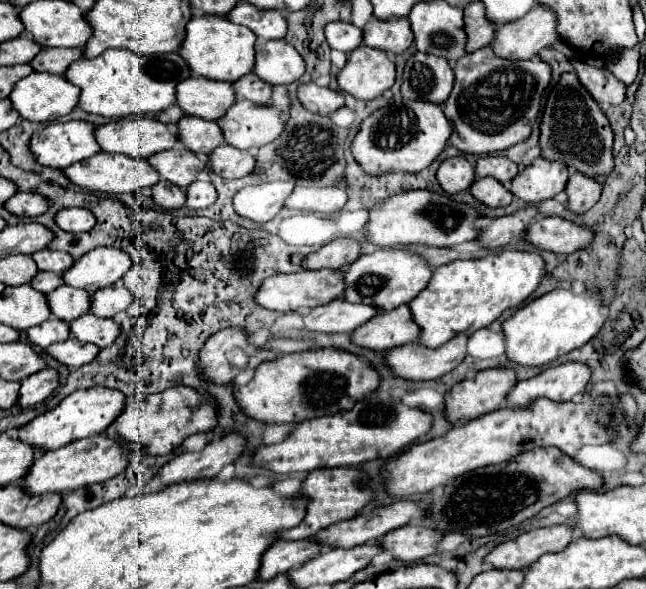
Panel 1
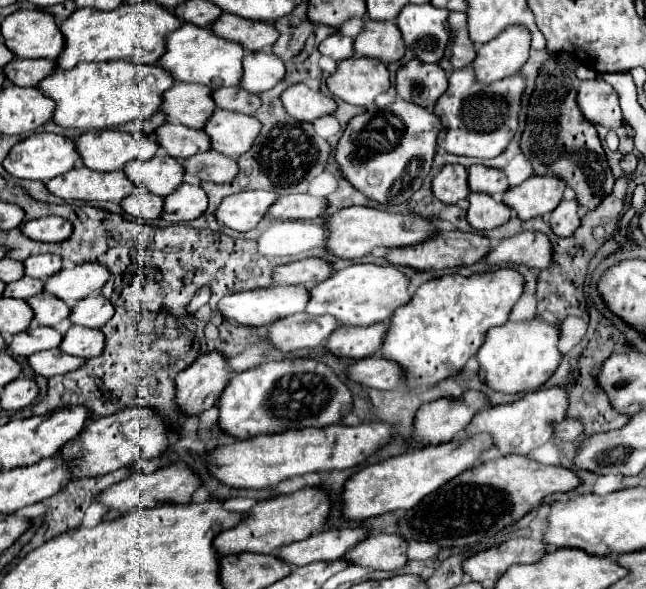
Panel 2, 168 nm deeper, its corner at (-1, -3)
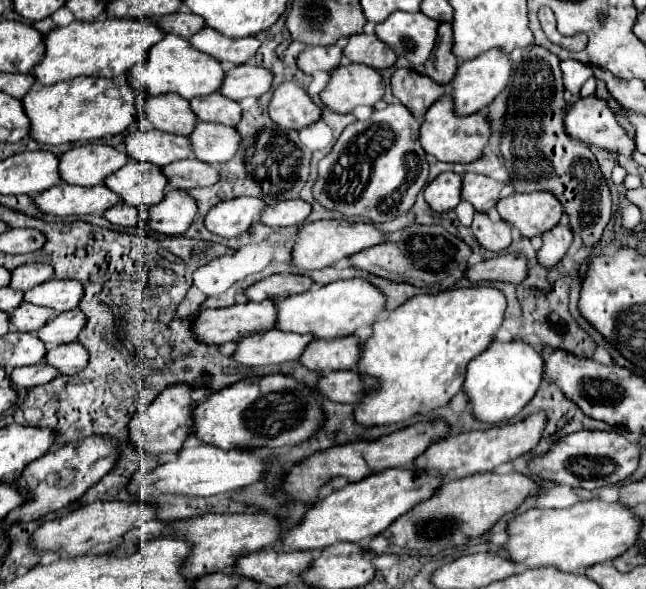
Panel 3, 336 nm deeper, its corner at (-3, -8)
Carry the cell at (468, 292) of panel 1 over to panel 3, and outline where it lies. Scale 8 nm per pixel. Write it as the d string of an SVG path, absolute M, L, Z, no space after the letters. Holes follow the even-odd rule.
M468 286L468 288L452 288L436 294L416 294L406 300L396 310L386 312L372 326L372 336L362 346L362 358L358 372L366 376L374 376L380 380L380 386L368 392L364 400L356 406L354 418L364 426L378 424L396 424L412 418L420 410L434 410L452 400L452 396L462 388L466 366L472 358L484 352L494 334L500 330L506 310L506 296L498 288L492 286Z

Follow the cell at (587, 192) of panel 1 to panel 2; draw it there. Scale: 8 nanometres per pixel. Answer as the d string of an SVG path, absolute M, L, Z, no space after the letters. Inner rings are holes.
M562 201L548 219L554 235L570 237L580 225L580 205L576 201Z

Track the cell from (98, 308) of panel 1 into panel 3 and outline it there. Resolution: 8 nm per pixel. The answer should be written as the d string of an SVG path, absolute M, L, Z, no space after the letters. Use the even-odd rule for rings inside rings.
M76 308L72 312L62 312L54 320L50 320L50 324L40 328L38 336L40 336L40 340L44 340L46 346L68 344L68 342L78 340L78 334L86 326L86 322L88 322L88 318L84 316L84 312L80 308Z

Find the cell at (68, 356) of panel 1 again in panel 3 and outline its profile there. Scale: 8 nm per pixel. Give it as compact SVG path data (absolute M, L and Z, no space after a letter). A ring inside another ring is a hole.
M40 362L40 364L32 364L32 366L20 366L20 368L12 370L8 378L20 388L34 388L40 384L48 384L56 376L60 376L58 368L50 366L48 362Z

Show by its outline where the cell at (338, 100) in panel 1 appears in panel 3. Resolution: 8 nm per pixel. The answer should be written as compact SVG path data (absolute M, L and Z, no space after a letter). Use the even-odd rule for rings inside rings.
M284 82L274 90L268 114L280 128L302 130L322 118L322 108L312 102L304 88Z

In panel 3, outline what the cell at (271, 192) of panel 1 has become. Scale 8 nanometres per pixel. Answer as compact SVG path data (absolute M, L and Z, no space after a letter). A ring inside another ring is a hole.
M260 198L224 200L208 212L208 216L204 218L204 226L222 238L238 238L254 222L260 220L264 208L266 204Z

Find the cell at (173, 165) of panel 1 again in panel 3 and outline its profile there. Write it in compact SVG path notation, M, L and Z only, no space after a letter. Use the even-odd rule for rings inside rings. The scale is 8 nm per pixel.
M128 160L124 168L114 172L104 180L104 184L118 192L118 196L132 206L154 206L164 200L168 180L162 172L160 166L156 164L146 164L146 162L136 162Z

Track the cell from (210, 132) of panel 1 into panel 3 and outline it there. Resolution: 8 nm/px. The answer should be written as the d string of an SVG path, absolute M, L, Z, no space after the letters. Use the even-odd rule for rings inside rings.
M136 130L124 140L128 154L140 162L152 162L156 166L172 164L166 158L190 158L194 156L188 136L178 136L160 130Z

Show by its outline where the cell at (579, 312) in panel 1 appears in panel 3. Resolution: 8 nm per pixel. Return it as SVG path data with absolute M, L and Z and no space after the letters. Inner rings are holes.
M510 340L510 342L494 342L480 356L476 356L468 364L464 390L468 392L472 412L482 422L502 422L514 418L526 404L532 400L536 390L544 380L544 358L536 348L526 342Z

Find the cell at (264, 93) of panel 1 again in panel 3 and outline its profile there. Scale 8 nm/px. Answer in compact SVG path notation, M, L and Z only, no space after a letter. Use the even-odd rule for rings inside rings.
M220 92L192 98L190 108L198 116L198 120L204 122L220 122L226 126L236 126L242 120L240 104L222 96Z

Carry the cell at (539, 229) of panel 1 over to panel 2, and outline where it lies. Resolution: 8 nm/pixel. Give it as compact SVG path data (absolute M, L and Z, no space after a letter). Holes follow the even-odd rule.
M524 231L516 237L500 241L490 249L486 263L488 265L526 265L530 269L550 267L552 245L546 235Z

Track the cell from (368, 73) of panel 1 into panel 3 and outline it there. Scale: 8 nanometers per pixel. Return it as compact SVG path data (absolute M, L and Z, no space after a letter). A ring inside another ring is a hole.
M340 64L320 92L322 102L338 114L348 114L360 104L374 106L382 96L384 82L380 72L364 64Z

